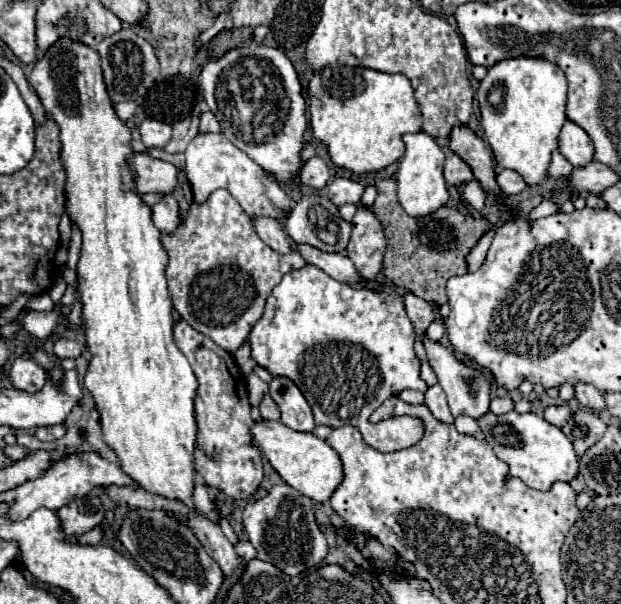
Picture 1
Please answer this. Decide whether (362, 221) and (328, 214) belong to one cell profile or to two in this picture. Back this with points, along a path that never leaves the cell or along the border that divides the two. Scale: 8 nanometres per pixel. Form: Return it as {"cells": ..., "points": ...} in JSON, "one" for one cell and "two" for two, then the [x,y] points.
{"cells":"two","points":[[345,252],[351,235],[350,222]]}

